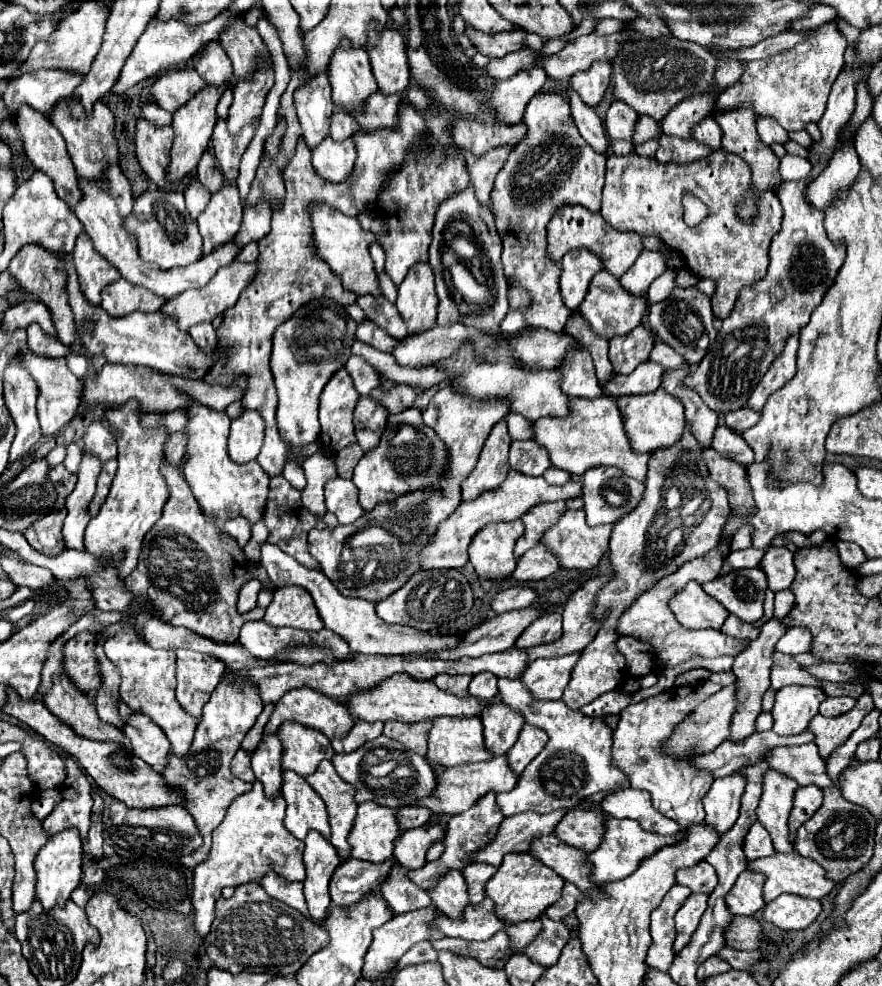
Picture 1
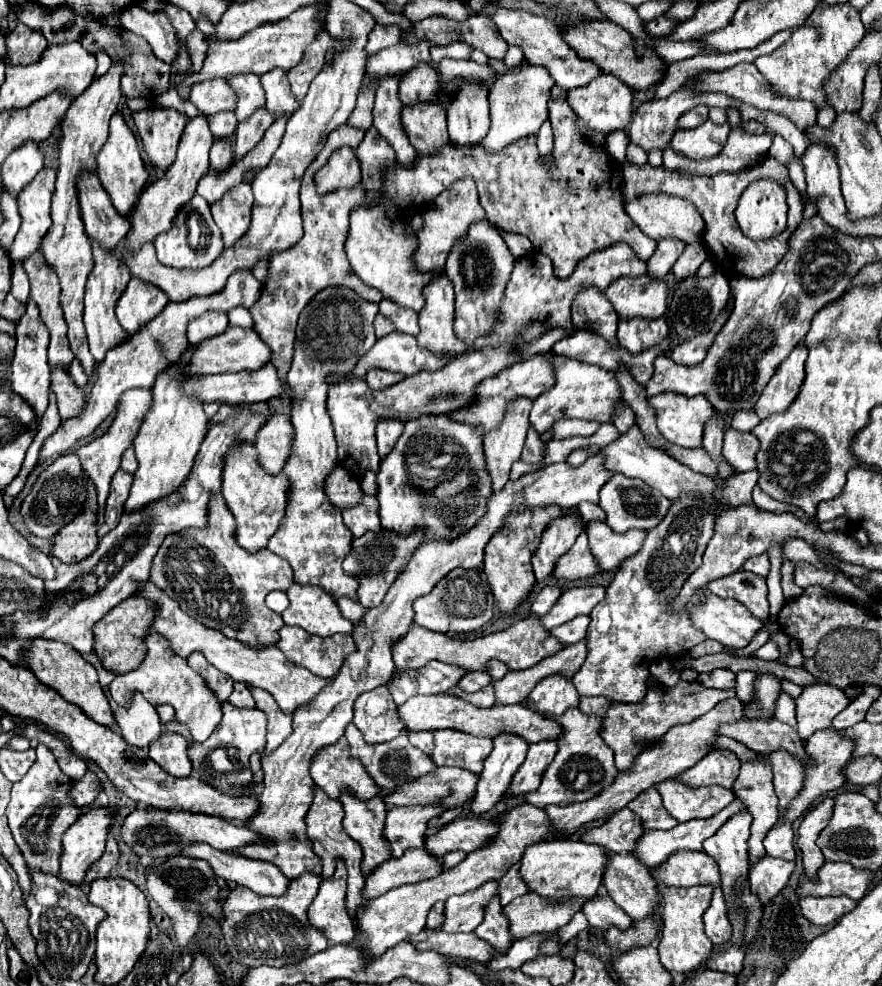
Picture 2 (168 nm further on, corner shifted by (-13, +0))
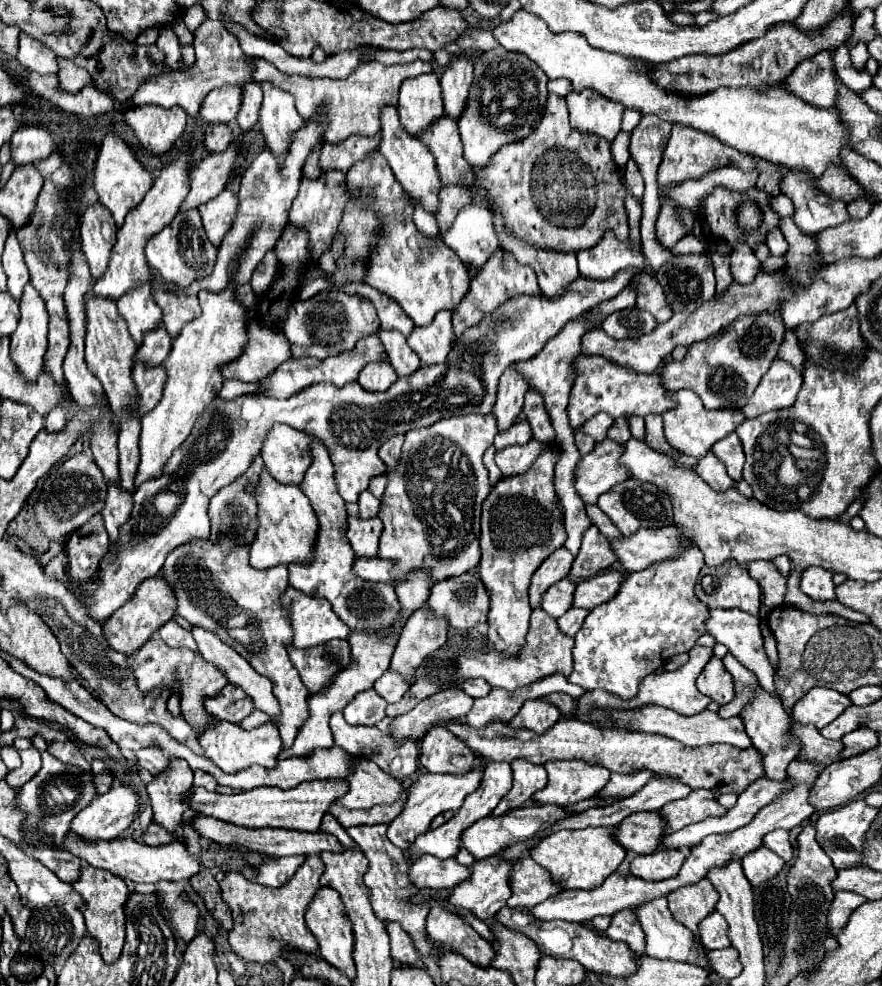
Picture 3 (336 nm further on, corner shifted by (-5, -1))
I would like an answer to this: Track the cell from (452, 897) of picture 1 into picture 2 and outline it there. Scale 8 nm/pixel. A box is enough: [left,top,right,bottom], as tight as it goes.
[475,898,515,950]

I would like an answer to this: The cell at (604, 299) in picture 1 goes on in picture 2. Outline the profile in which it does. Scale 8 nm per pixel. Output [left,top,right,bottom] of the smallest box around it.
[605,276,667,320]

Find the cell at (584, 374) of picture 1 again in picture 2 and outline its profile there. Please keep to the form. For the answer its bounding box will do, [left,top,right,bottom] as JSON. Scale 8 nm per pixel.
[613,402,635,432]

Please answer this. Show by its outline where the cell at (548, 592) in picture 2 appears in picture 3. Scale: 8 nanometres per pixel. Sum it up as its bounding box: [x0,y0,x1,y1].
[541,579,575,617]

